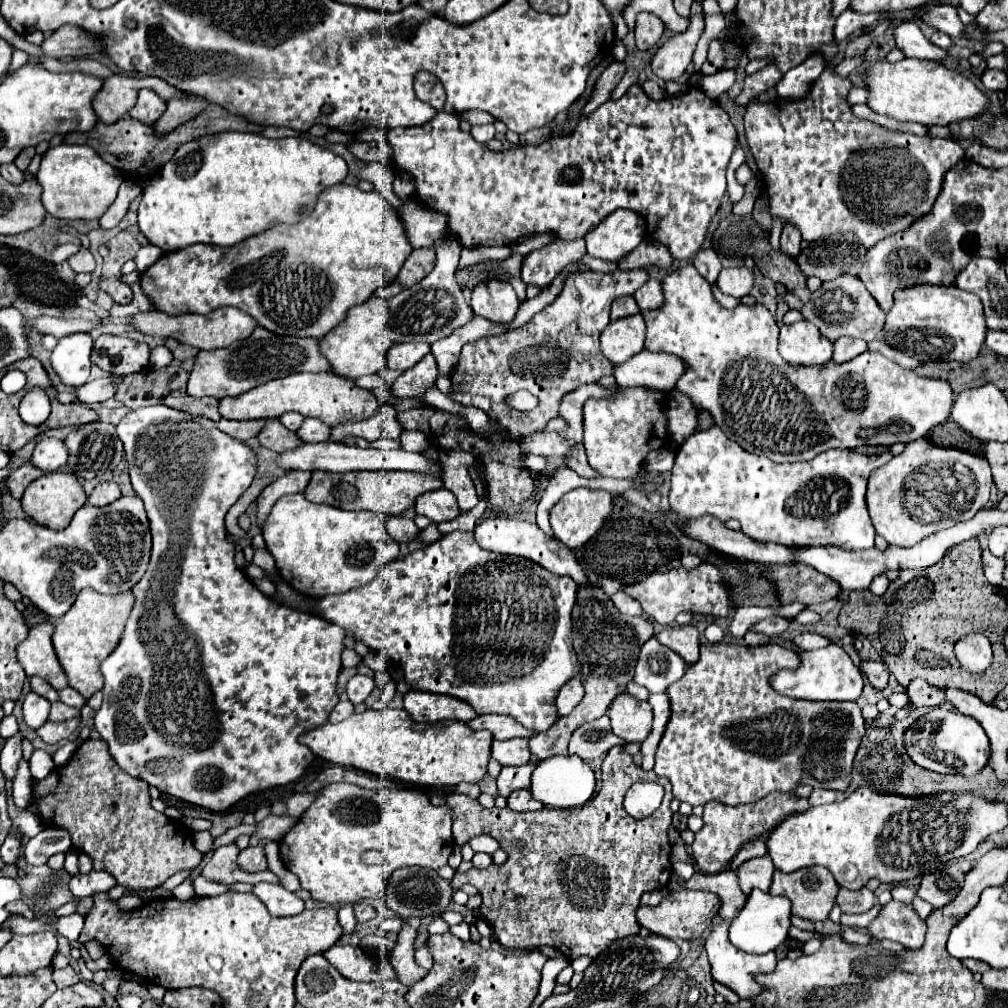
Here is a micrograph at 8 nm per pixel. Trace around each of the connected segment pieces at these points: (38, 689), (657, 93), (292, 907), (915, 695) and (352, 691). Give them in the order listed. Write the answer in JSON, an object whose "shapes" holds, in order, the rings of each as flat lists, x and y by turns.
{"shapes":[[[31,677,31,689,37,695,41,695,41,697,45,697,49,701,57,701,59,699,59,693,45,679,41,679,41,677]],[[647,81,647,83,643,83,641,87,643,87,643,91,645,91,651,99,655,99,655,101,665,99,665,91,663,91,655,81]],[[257,883,253,893,265,903,267,911,273,917,299,915,305,909,303,899,299,899,295,893,287,891,281,883]],[[913,679,905,693,909,695,909,705,899,709,895,714,895,720,902,720,913,711,913,709,919,709,919,707,939,707,943,701,945,701,945,691,943,689,937,689,937,687,931,687,927,685,927,681,921,681,921,679]],[[355,675,347,683,347,697,349,697,349,701,353,705,363,703,367,699,367,695,373,691,373,687,375,687,375,683,373,683,371,677,367,677,367,675]]]}

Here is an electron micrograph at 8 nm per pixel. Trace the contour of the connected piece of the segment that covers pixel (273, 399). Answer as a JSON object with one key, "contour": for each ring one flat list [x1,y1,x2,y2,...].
{"contour":[[295,373,283,379,267,381,243,395,221,399,219,413,223,419,243,421,243,419,277,419,287,411,297,411,305,417,317,417,327,425,343,421,363,421,375,415,379,401,375,393,357,387,351,379,343,379,335,373]]}

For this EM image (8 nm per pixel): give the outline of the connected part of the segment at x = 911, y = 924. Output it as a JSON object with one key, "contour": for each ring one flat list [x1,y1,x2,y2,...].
{"contour":[[891,899,879,915,867,927,867,933,875,941,895,941,901,943,905,949,919,949,925,943,925,921,915,915,911,903,899,903]]}

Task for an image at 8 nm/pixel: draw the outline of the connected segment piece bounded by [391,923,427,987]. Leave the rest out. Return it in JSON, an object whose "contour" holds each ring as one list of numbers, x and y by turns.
{"contour":[[403,923,397,945,393,947,391,953,391,965,395,967,399,981,403,981,407,987,413,987,427,975,427,971,421,969,413,959,413,941,415,941,415,929,409,923]]}

